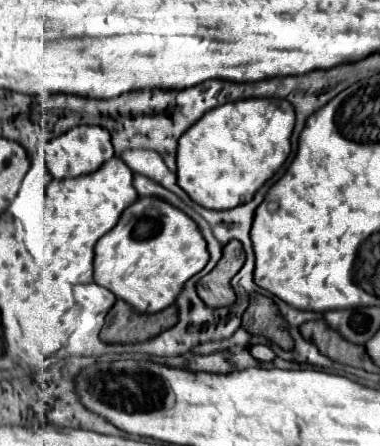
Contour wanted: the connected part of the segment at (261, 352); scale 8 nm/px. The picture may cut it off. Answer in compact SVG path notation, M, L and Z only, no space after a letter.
M253 345L249 351L257 361L273 361L275 359L275 353L267 345Z

